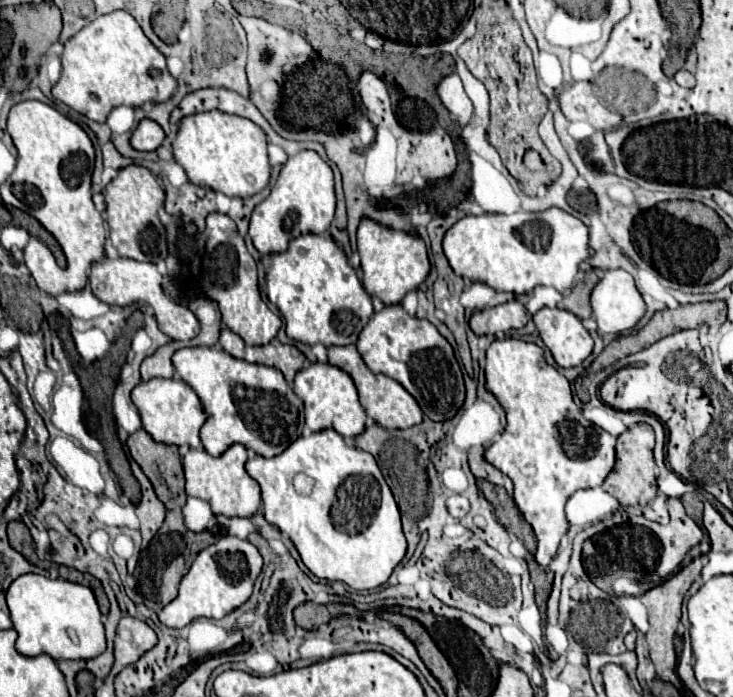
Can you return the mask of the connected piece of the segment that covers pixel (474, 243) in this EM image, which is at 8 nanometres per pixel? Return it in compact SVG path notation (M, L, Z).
M548 208L542 212L518 212L518 214L482 214L482 216L466 216L456 222L444 236L444 252L454 268L454 272L462 278L484 282L500 292L530 292L534 286L554 286L558 292L568 292L576 280L576 272L580 270L580 262L590 258L588 244L588 226L564 212L562 208Z

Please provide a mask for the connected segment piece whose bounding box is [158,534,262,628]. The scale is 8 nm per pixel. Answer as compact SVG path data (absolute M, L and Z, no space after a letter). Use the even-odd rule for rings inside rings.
M224 535L212 546L204 548L190 572L182 578L178 596L164 606L158 614L160 622L170 628L184 628L194 618L224 618L232 610L240 608L252 594L254 580L262 570L262 556L254 544L248 540L240 540L238 536Z

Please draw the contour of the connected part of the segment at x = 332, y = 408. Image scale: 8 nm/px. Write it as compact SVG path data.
M312 364L310 368L298 372L294 378L294 392L302 398L306 408L306 426L312 432L320 432L326 428L336 430L344 438L354 438L364 432L366 412L358 402L358 392L352 378L336 366L330 364Z

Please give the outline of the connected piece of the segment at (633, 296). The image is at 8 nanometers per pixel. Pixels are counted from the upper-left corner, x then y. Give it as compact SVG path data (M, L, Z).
M606 270L604 278L592 290L592 318L606 334L622 334L633 330L646 312L644 298L636 290L634 278L626 270Z

